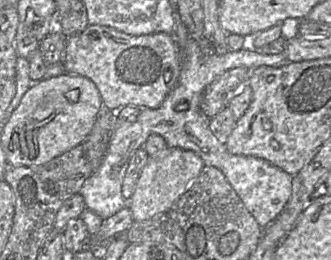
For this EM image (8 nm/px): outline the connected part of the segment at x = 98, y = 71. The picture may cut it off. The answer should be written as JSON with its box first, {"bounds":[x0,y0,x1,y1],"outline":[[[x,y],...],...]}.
{"bounds":[62,25,182,112],"outline":[[[88,25],[81,33],[67,38],[62,64],[66,73],[90,79],[100,93],[103,106],[114,112],[125,106],[159,108],[177,85],[182,70],[181,49],[172,34],[131,36],[114,28],[99,25]]]}

